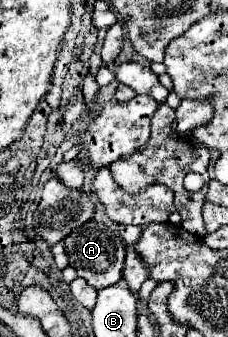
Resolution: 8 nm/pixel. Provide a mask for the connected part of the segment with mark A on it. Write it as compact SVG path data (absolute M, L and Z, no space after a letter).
M91 219L89 223L85 223L85 227L79 227L77 231L73 231L73 235L67 235L63 239L63 245L69 255L69 265L77 271L77 277L83 277L91 287L103 289L103 287L115 285L121 279L121 269L125 261L125 245L121 237L113 229L109 229L105 223L97 223Z

